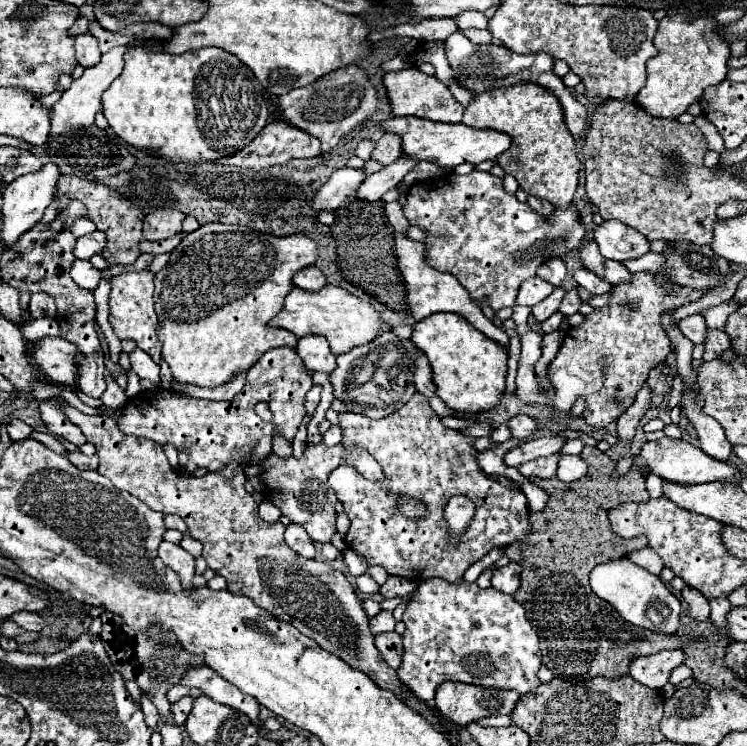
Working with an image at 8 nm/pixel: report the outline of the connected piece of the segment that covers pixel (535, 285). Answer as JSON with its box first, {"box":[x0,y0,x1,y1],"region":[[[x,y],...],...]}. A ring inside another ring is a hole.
{"box":[516,275,556,307],"region":[[[536,275],[536,277],[526,279],[526,281],[522,283],[520,293],[518,293],[518,297],[516,297],[516,303],[518,303],[518,305],[528,305],[528,307],[532,307],[532,305],[536,305],[538,301],[546,299],[554,289],[556,289],[556,287],[554,287],[552,283],[540,279],[540,277]]]}

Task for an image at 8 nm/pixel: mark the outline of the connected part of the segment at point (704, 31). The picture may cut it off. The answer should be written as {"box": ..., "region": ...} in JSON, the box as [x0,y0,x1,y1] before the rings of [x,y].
{"box":[638,13,730,117],"region":[[[678,13],[678,15],[670,15],[664,17],[658,23],[658,31],[654,37],[654,47],[658,49],[658,55],[654,59],[650,59],[646,63],[646,85],[640,89],[638,93],[638,103],[640,107],[644,107],[648,113],[656,115],[656,117],[678,117],[680,113],[684,113],[694,101],[698,101],[698,97],[702,95],[702,91],[708,85],[718,85],[726,79],[728,73],[728,65],[726,61],[730,59],[730,47],[728,41],[718,33],[718,23],[716,19],[708,19],[708,15],[700,15],[698,13]]]}

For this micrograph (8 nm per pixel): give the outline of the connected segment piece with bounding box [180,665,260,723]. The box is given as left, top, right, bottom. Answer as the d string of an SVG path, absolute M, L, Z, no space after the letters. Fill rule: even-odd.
M206 665L188 667L180 679L180 685L198 687L210 699L234 707L246 713L254 723L258 723L258 711L260 711L258 701L254 701L250 695L244 695L236 685L230 685L226 679L220 679L212 669L206 669Z

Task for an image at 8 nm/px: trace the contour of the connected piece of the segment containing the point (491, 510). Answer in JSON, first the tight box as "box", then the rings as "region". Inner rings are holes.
{"box":[328,393,532,581],"region":[[[414,393],[402,409],[378,421],[344,413],[340,415],[340,427],[344,433],[342,443],[348,449],[368,449],[386,475],[386,481],[373,483],[354,467],[340,465],[328,479],[352,521],[346,533],[346,545],[362,555],[368,565],[380,565],[390,575],[412,581],[430,577],[462,581],[464,571],[492,549],[506,549],[532,533],[528,501],[522,491],[518,487],[502,487],[488,479],[476,463],[478,451],[472,447],[474,439],[444,427],[424,395]],[[454,495],[466,495],[476,503],[476,513],[458,545],[452,545],[444,519],[444,505]],[[400,497],[422,501],[426,515],[418,519],[404,517],[396,507]]]}

